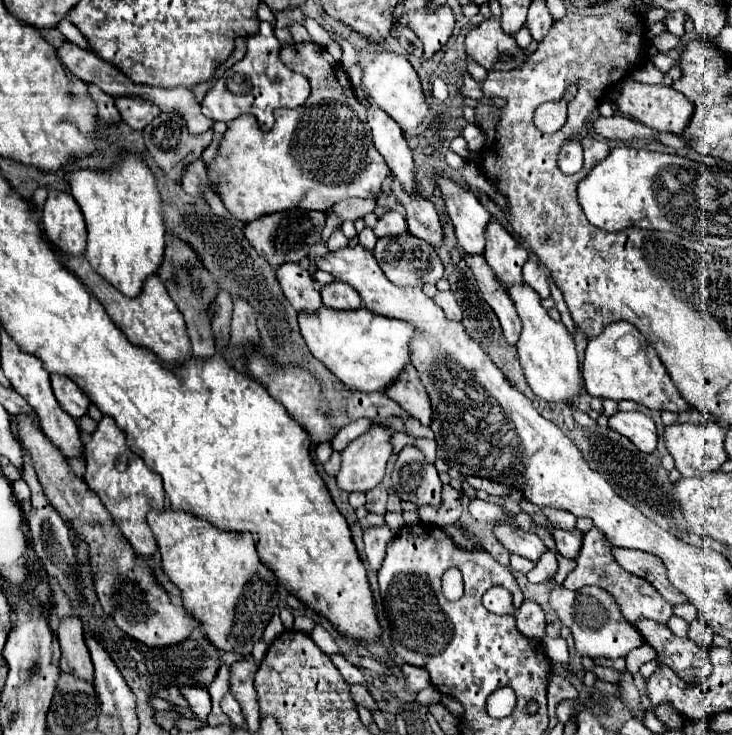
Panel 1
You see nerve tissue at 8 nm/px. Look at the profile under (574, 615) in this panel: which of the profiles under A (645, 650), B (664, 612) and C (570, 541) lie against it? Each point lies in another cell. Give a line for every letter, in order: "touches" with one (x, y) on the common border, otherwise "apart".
A: touches (633, 648)
B: touches (608, 593)
C: apart

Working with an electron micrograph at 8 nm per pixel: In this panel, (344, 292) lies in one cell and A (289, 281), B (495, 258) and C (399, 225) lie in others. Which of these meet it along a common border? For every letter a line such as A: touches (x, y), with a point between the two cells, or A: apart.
A: touches (321, 296)
B: apart
C: apart

